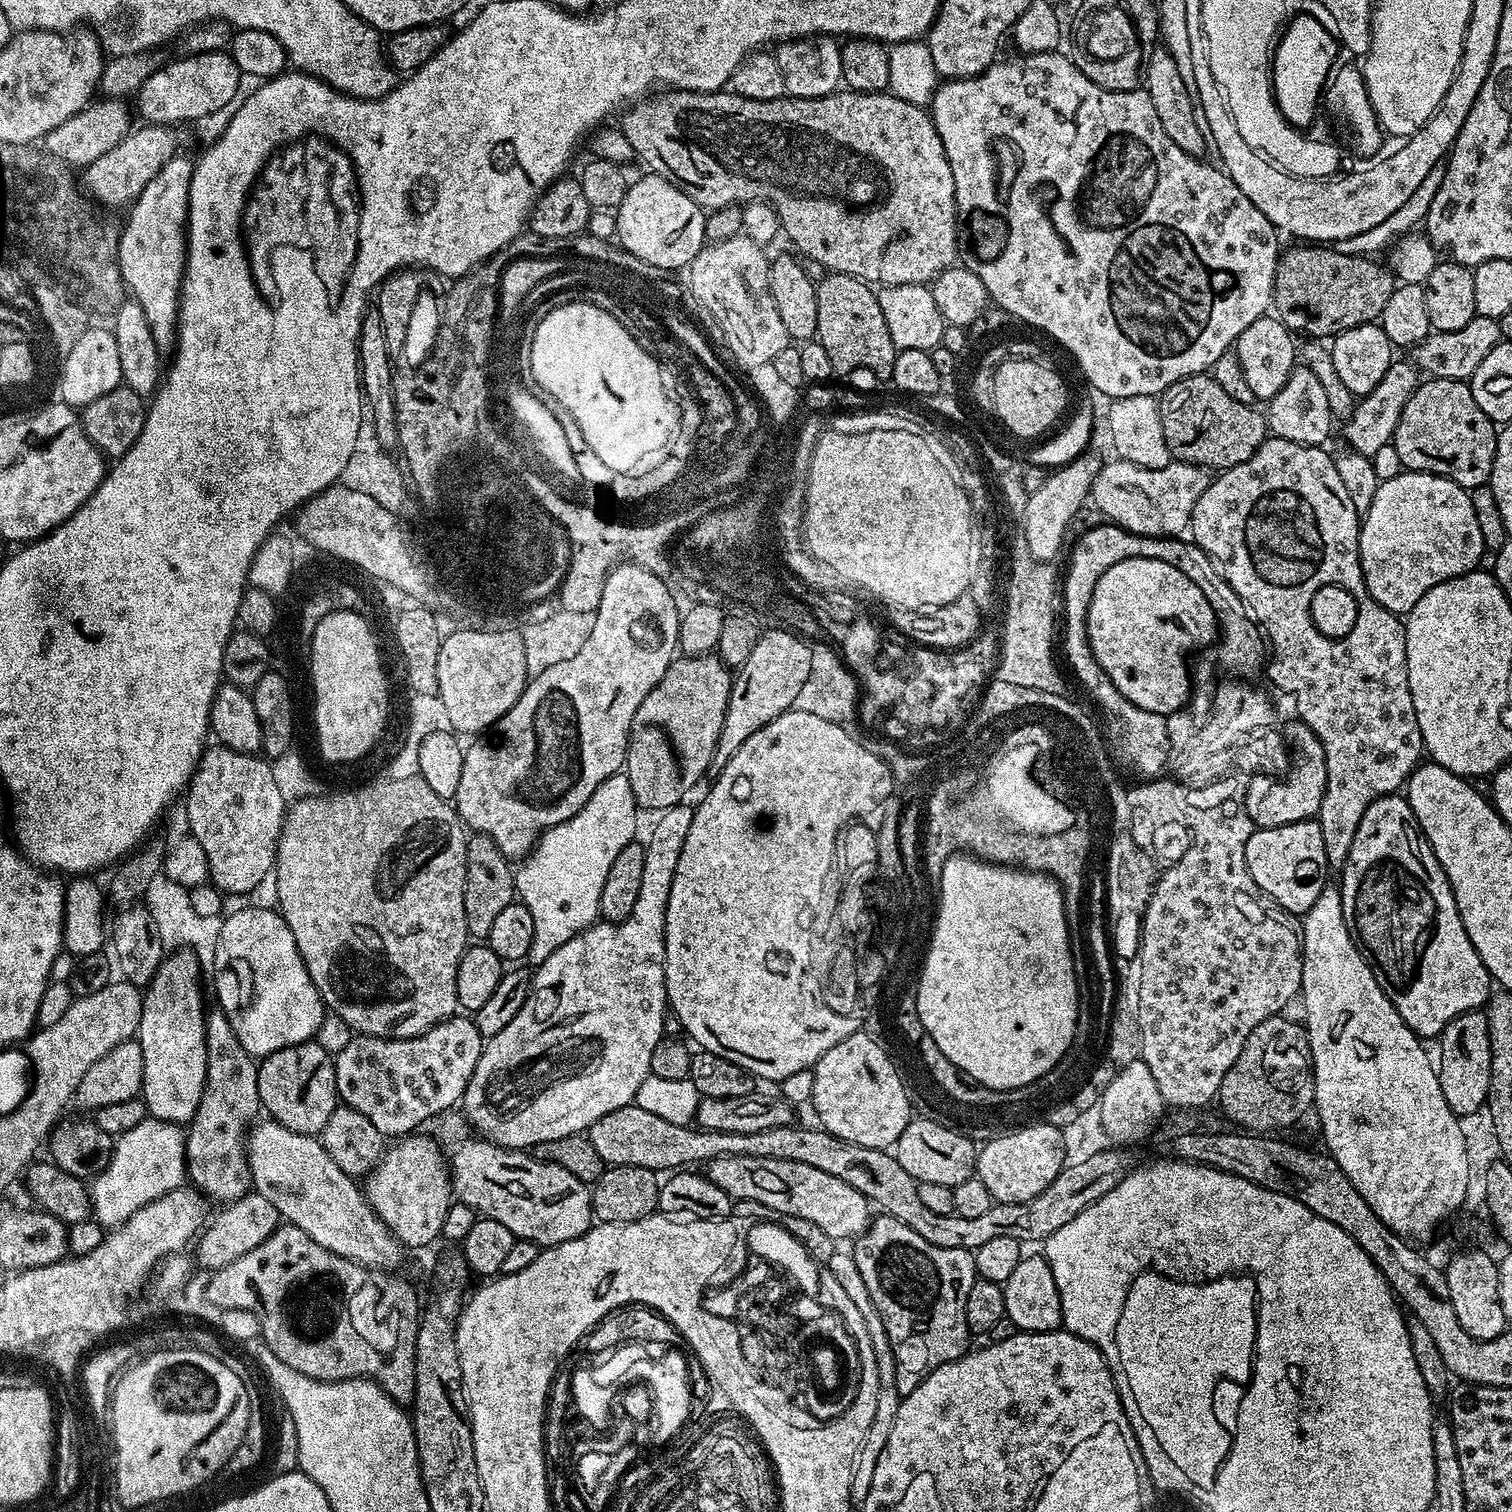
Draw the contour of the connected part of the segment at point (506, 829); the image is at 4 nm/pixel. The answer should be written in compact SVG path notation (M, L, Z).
M621 562L609 573L601 604L593 618L593 630L574 658L557 662L542 674L531 677L528 687L510 710L477 744L468 744L462 762L462 782L454 807L473 833L489 836L509 858L523 858L532 851L547 828L558 826L578 814L590 794L624 768L628 735L638 706L658 686L672 665L680 643L681 609L676 609L673 590L649 571Z

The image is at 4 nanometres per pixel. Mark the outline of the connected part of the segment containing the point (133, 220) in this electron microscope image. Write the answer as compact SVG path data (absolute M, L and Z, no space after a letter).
M161 170L151 176L145 188L133 199L130 207L127 209L128 218L123 221L123 229L118 246L117 258L120 261L121 278L124 280L124 287L130 293L131 299L142 306L146 314L146 322L150 322L150 334L154 334L154 342L160 353L168 354L173 351L176 342L176 329L180 322L180 286L184 279L184 261L186 259L186 223L188 220L188 177L189 173L185 172L168 172Z

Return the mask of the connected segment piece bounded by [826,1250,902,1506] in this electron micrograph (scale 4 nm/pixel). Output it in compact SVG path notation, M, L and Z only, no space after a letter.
M837 1250L826 1265L826 1270L834 1274L834 1279L845 1288L846 1294L858 1306L862 1319L866 1322L866 1331L870 1333L870 1342L874 1342L874 1358L878 1358L878 1402L874 1410L874 1422L870 1422L870 1430L866 1434L860 1455L856 1458L856 1467L852 1469L850 1494L853 1505L863 1505L864 1499L870 1494L870 1486L874 1482L874 1466L878 1466L878 1454L882 1454L882 1446L886 1446L886 1438L890 1438L890 1430L894 1426L894 1414L898 1414L901 1397L896 1385L896 1363L890 1346L890 1338L886 1334L886 1326L882 1326L882 1314L870 1302L870 1290L866 1290L866 1281L858 1271L856 1257L851 1251Z

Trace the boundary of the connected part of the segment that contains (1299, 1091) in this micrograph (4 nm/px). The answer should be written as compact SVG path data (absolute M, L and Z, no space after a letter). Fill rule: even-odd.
M1287 1015L1268 1016L1246 1038L1242 1054L1226 1070L1218 1105L1233 1120L1235 1127L1253 1134L1276 1134L1279 1128L1296 1124L1313 1111L1315 1074L1309 1055L1305 1025L1287 1020Z

